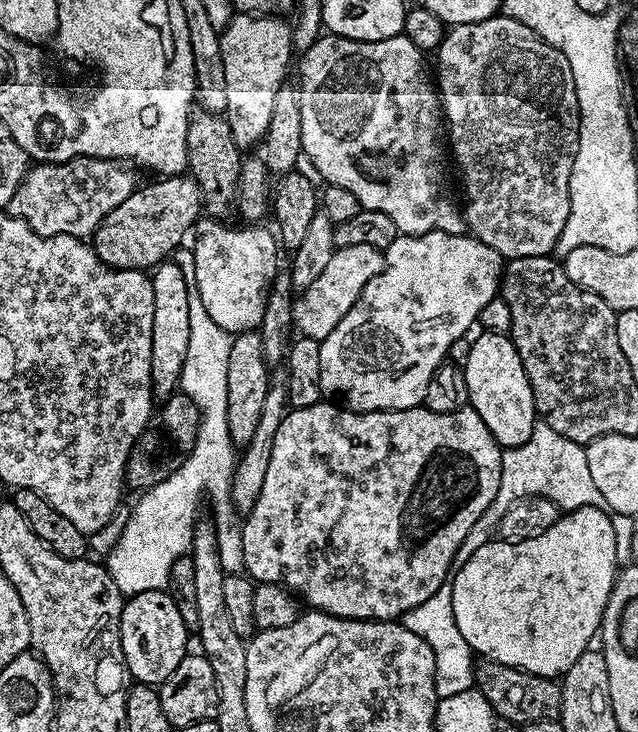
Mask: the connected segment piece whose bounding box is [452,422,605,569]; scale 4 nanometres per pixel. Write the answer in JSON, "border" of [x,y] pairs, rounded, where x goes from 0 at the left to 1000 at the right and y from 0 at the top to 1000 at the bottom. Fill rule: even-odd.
{"border":[[[842,578],[840,586],[824,598],[818,609],[806,609],[785,616],[787,648],[781,658],[781,675],[774,675],[774,686],[762,691],[755,708],[737,719],[737,730],[724,739],[724,746],[708,769],[710,777],[726,773],[727,765],[749,751],[749,746],[765,742],[779,731],[787,708],[809,683],[821,683],[828,678],[848,678],[867,683],[879,697],[895,697],[912,691],[947,694],[944,669],[931,658],[925,648],[925,631],[918,631],[917,608],[900,604],[893,598],[881,598],[875,587],[862,587],[862,582]]]}

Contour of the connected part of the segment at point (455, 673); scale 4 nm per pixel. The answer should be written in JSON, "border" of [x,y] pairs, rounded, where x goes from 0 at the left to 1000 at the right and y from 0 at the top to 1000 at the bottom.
{"border":[[[699,795],[668,817],[655,828],[635,836],[630,850],[636,861],[649,861],[674,888],[680,888],[680,910],[683,925],[680,926],[680,943],[688,955],[710,952],[726,944],[737,944],[743,940],[748,908],[740,907],[743,892],[738,883],[724,872],[724,861],[718,861],[718,850],[712,850],[712,828],[708,827],[708,799]]]}

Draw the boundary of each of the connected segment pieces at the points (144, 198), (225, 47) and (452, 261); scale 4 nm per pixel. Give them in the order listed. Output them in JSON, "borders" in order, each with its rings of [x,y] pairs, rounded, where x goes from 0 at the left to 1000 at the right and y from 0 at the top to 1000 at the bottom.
{"borders":[[[[299,239],[260,240],[245,243],[240,251],[215,255],[212,262],[197,270],[197,276],[179,281],[172,292],[166,292],[163,305],[150,313],[141,332],[150,343],[150,351],[174,366],[196,366],[197,369],[237,369],[246,361],[262,357],[284,337],[288,321],[303,316],[303,307],[317,295],[317,275],[313,257]]],[[[370,19],[345,44],[348,90],[354,90],[354,163],[364,173],[367,194],[389,205],[414,190],[436,123],[447,113],[451,86],[461,78],[458,41],[450,26],[426,19]]],[[[669,317],[660,322],[627,320],[600,346],[602,367],[586,380],[580,380],[580,385],[574,385],[561,413],[555,413],[555,418],[549,418],[542,434],[536,434],[536,440],[530,440],[530,445],[524,445],[524,451],[517,451],[514,460],[502,466],[502,488],[505,489],[505,505],[502,507],[503,531],[513,540],[514,536],[520,540],[516,542],[531,544],[538,556],[549,557],[553,563],[622,563],[632,557],[660,556],[665,551],[668,527],[674,527],[674,516],[680,511],[680,505],[687,505],[690,499],[702,492],[705,473],[741,452],[738,449],[740,443],[743,448],[743,444],[751,439],[755,418],[762,418],[762,413],[773,410],[782,400],[784,384],[788,378],[793,359],[792,351],[784,350],[781,342],[762,336],[762,331],[748,328],[738,320],[726,322],[699,320],[697,317]]]]}

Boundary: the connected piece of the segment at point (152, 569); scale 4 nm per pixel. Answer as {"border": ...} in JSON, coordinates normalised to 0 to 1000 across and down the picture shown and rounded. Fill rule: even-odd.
{"border":[[[306,391],[296,392],[295,400],[298,402],[298,440],[301,444],[298,445],[298,473],[292,473],[292,495],[285,495],[281,534],[298,542],[313,563],[313,581],[304,604],[304,615],[298,615],[292,627],[271,645],[262,646],[254,658],[248,658],[221,676],[226,679],[208,691],[207,701],[202,702],[201,712],[196,713],[190,727],[187,709],[177,708],[172,713],[166,713],[166,719],[160,719],[141,732],[141,749],[146,755],[172,753],[176,742],[183,736],[176,755],[171,757],[169,765],[166,764],[166,775],[172,790],[179,790],[185,806],[193,809],[196,816],[215,814],[229,806],[262,805],[266,773],[273,773],[273,768],[282,760],[299,755],[301,731],[310,714],[307,698],[313,694],[313,682],[318,680],[320,672],[332,682],[332,694],[339,698],[335,714],[345,734],[345,766],[351,780],[357,784],[382,781],[379,740],[376,728],[370,723],[373,701],[364,693],[364,649],[370,641],[373,612],[364,605],[361,577],[354,574],[354,500],[361,496],[365,455],[356,454],[329,434],[321,418],[317,418],[315,403],[310,402]]]}

